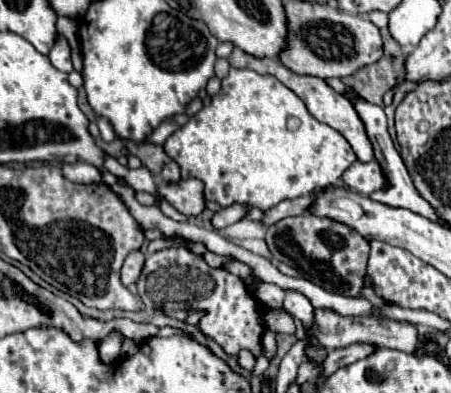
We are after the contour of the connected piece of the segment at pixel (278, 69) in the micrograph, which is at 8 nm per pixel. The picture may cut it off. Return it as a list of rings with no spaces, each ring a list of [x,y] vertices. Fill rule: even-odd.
[[[236,48],[236,50],[230,54],[228,62],[230,62],[230,66],[234,66],[234,68],[252,68],[252,70],[256,70],[258,74],[272,74],[272,76],[276,76],[284,86],[288,86],[288,88],[306,104],[308,112],[310,112],[316,120],[320,120],[320,122],[324,122],[324,124],[336,128],[336,130],[350,142],[350,146],[354,148],[354,152],[356,152],[356,156],[358,156],[360,162],[370,162],[370,160],[374,160],[374,152],[372,152],[370,140],[368,140],[368,136],[366,136],[364,124],[362,124],[362,120],[360,120],[360,116],[358,116],[354,104],[352,104],[346,96],[334,92],[334,90],[326,84],[326,80],[322,80],[322,78],[318,78],[318,76],[300,76],[300,74],[294,74],[294,72],[290,72],[286,66],[282,66],[278,60],[274,60],[274,58],[256,58],[256,56],[246,54],[246,52],[240,50],[240,48]]]

